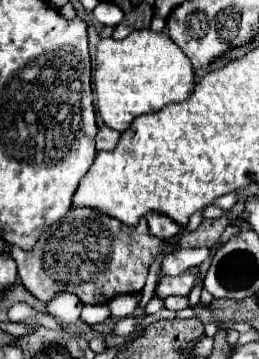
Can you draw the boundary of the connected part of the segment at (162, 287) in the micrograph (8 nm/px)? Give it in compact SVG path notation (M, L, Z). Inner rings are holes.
M190 268L182 272L182 276L162 276L154 294L158 294L162 300L166 300L168 296L188 296L192 286L196 284L196 276L198 268Z

